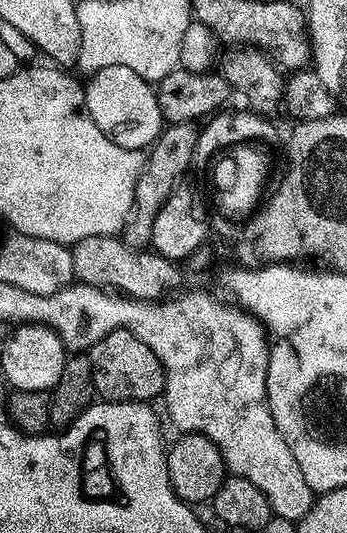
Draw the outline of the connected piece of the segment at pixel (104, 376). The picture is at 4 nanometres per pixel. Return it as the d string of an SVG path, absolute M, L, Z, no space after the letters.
M127 328L112 330L100 342L96 342L88 350L92 362L92 382L94 391L103 401L119 404L120 402L154 402L166 390L166 371L162 368L160 358L152 354L136 334Z

